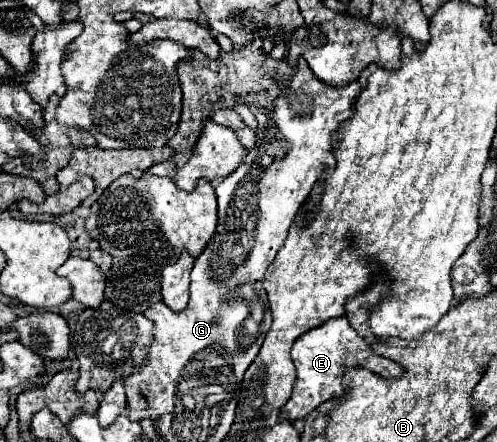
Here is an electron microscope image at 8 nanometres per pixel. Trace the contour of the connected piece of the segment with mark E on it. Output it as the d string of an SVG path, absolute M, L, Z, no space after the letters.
M346 317L330 319L324 325L300 335L292 345L292 361L296 365L298 379L296 379L292 397L282 407L282 413L280 413L280 419L286 419L290 423L298 421L298 419L306 419L318 405L322 405L330 399L340 399L344 395L342 377L350 369L362 367L362 369L374 371L382 379L400 377L404 371L402 365L374 353L370 349L370 345L352 329L352 325L348 323Z

